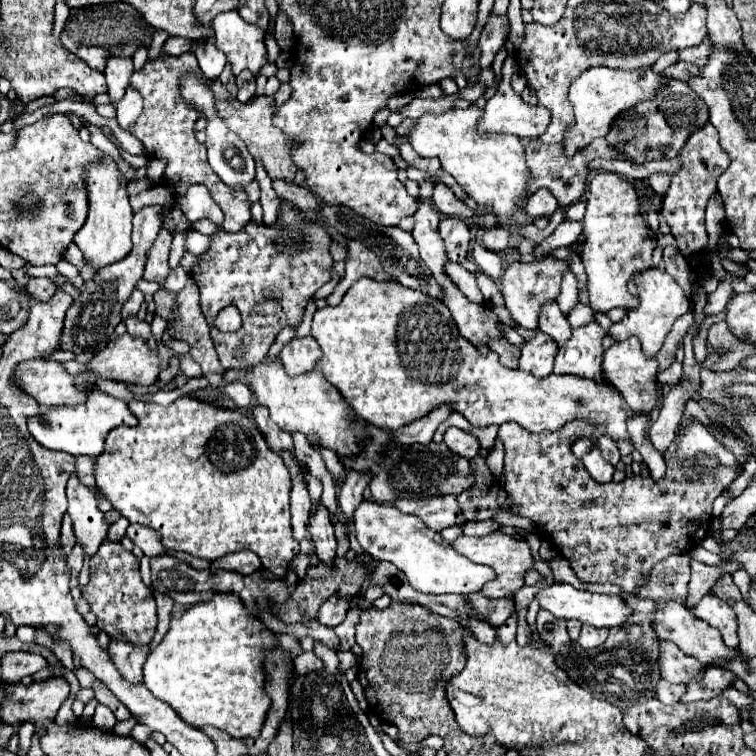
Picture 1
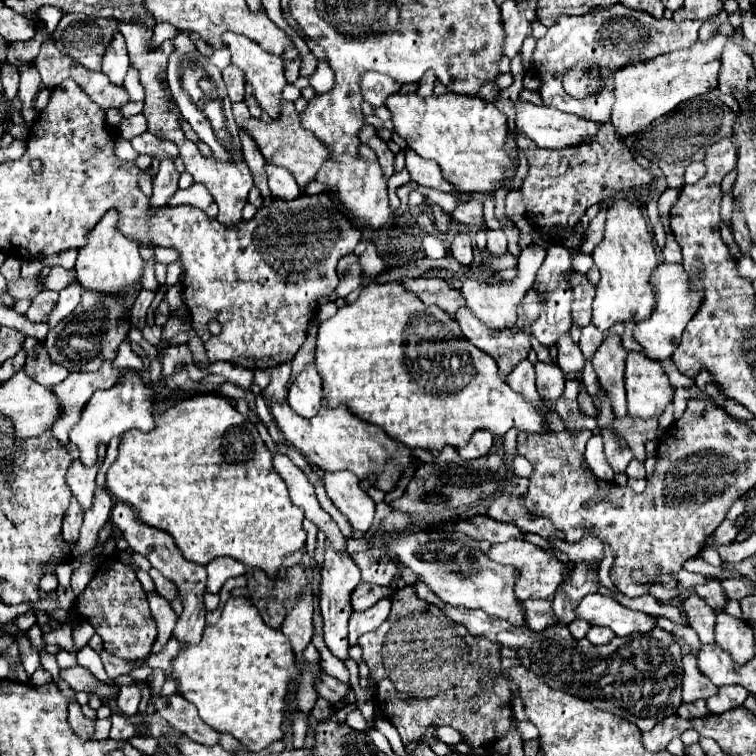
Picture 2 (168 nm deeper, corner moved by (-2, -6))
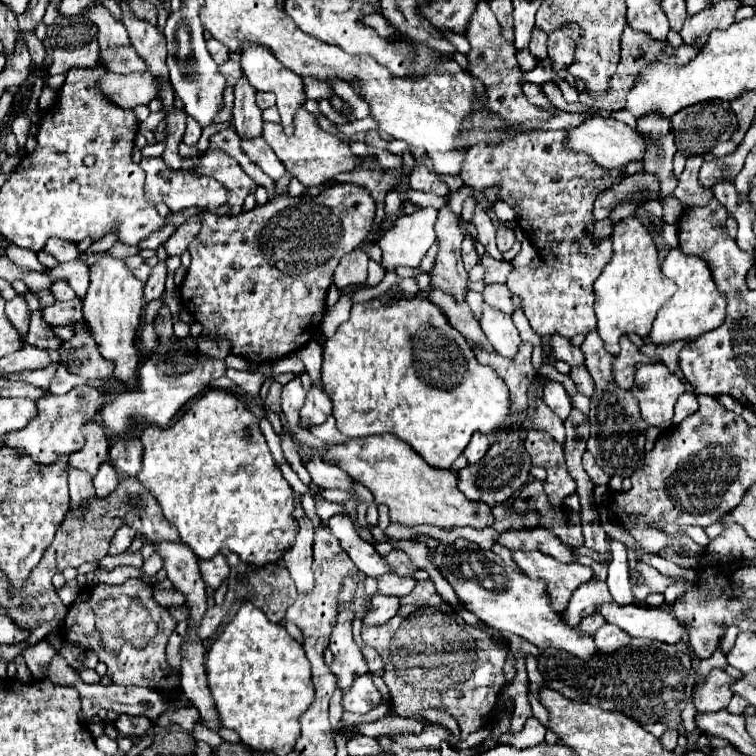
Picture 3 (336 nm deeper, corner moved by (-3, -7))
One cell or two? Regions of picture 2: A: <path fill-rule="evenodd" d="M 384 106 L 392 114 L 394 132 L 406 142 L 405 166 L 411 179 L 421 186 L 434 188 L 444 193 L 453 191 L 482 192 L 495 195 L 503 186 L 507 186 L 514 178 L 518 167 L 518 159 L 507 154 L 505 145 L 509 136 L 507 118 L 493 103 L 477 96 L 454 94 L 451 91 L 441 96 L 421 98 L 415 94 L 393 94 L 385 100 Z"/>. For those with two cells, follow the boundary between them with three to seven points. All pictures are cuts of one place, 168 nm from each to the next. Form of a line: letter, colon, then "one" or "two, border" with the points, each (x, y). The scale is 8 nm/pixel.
A: two, border (406, 148), (412, 149), (422, 157), (432, 159), (439, 167), (442, 177), (456, 190)

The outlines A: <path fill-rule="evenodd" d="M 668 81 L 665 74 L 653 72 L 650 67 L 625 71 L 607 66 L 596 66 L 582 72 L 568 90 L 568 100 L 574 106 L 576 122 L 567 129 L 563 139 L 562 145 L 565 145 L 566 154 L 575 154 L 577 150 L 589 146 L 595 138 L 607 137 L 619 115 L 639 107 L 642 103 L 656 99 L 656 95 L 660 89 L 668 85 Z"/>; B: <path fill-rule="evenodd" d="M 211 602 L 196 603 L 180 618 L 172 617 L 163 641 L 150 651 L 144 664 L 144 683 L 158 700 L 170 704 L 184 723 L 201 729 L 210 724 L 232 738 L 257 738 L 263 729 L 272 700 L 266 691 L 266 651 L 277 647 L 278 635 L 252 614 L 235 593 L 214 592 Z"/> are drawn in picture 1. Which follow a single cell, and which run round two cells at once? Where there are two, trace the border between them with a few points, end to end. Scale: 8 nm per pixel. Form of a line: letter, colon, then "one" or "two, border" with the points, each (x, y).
A: one
B: one

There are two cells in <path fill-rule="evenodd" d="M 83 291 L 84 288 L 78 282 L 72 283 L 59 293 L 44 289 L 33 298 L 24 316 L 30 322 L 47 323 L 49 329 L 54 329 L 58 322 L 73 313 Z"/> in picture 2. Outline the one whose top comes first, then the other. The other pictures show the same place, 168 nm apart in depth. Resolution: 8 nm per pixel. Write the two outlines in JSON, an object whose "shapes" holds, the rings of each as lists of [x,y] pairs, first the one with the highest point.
{"shapes":[[[[78,282],[72,283],[64,290],[59,292],[59,299],[55,303],[55,307],[49,313],[49,321],[46,322],[49,329],[54,329],[58,322],[73,313],[77,304],[79,304],[84,288]]],[[[44,289],[33,298],[30,308],[26,310],[24,316],[33,323],[46,323],[49,321],[49,313],[55,307],[58,299],[58,292]]]]}

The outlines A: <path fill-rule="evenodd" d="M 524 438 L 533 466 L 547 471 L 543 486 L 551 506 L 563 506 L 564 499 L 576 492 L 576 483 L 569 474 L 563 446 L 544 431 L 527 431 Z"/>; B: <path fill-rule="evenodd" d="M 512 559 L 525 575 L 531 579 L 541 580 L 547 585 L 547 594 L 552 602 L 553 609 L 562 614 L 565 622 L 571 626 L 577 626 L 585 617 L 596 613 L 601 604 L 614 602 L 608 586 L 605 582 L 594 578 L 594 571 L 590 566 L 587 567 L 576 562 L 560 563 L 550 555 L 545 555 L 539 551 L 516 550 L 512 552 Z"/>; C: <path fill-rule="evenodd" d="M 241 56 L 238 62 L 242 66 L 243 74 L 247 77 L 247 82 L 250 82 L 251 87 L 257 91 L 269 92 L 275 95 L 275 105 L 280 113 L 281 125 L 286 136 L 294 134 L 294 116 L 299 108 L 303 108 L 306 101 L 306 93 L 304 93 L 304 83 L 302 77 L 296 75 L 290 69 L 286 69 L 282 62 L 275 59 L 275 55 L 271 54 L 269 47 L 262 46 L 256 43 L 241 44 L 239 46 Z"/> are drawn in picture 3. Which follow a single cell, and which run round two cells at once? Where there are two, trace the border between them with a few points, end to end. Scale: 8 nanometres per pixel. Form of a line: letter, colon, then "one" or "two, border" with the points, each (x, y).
A: one
B: two, border (593, 578), (584, 582), (570, 596), (567, 607), (560, 613)
C: one

